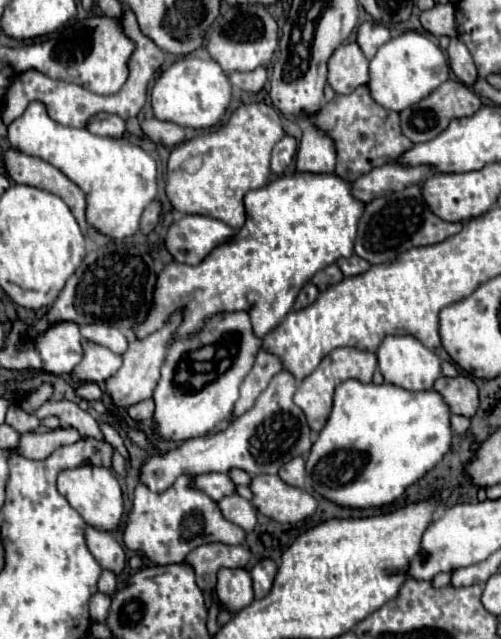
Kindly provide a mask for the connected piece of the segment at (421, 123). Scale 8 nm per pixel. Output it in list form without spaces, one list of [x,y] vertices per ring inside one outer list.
[[[447,80],[439,88],[435,88],[427,98],[423,98],[421,102],[417,102],[415,106],[405,108],[399,114],[399,118],[401,118],[401,132],[403,132],[403,136],[407,136],[415,144],[417,142],[427,142],[427,140],[433,140],[437,134],[441,134],[449,126],[449,122],[453,118],[471,116],[479,108],[481,108],[481,100],[471,92],[471,88],[467,88],[461,82]]]

